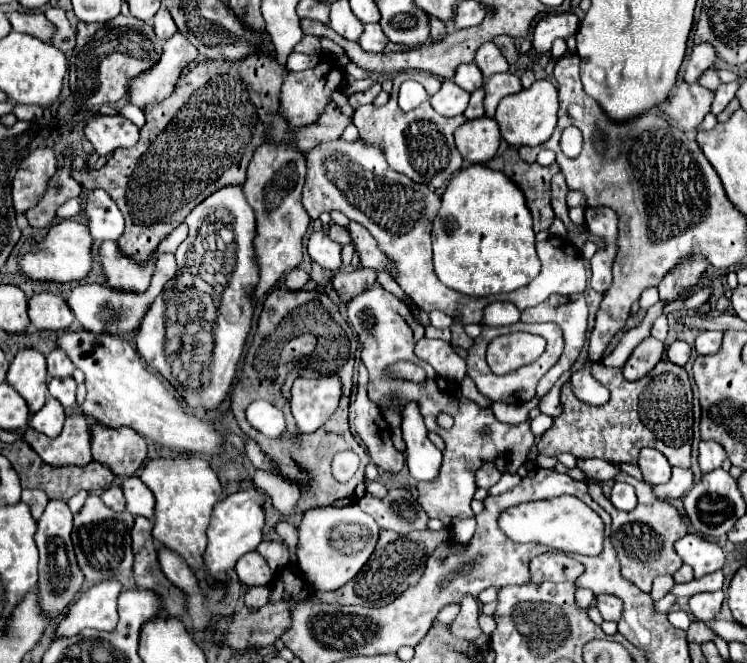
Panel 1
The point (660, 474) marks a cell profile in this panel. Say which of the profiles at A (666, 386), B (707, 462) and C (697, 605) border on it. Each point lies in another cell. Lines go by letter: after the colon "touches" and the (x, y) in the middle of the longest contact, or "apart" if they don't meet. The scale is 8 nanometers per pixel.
A: touches (656, 450)
B: apart
C: apart

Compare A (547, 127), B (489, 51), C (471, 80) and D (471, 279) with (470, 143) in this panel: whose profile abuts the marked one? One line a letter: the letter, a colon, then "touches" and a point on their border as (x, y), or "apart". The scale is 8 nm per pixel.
A: touches (498, 127)
B: apart
C: apart
D: touches (476, 163)

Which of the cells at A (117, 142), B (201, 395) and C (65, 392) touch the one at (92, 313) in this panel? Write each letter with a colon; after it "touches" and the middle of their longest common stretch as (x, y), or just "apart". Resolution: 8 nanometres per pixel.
A: apart
B: touches (158, 295)
C: apart

